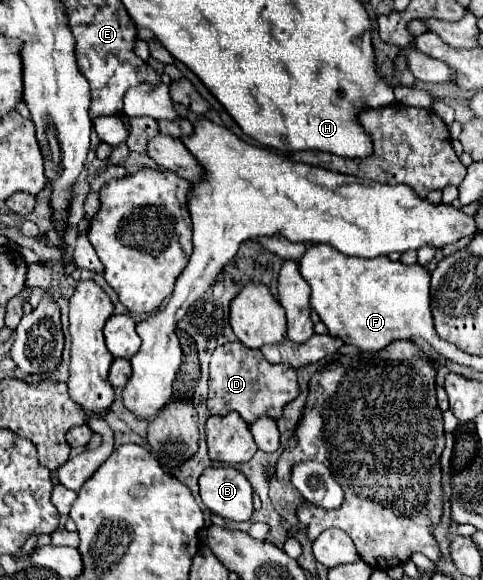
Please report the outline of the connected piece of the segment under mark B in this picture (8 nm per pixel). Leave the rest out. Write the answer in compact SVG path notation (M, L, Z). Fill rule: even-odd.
M210 467L200 475L200 497L204 505L232 521L250 521L252 507L252 485L234 467Z

